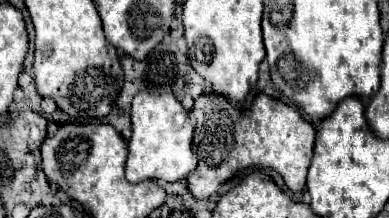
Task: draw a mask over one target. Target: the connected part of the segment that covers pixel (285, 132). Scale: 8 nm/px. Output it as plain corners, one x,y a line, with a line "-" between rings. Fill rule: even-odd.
204,92
194,100
192,116
196,118
194,150
198,158
204,160
198,162
196,170
188,176
188,188
194,198
210,198
232,176
232,170
236,174
250,166
264,166
280,172
294,194
306,188
316,130
298,110
258,92
254,106
242,114
242,108
234,106
228,98
216,92

